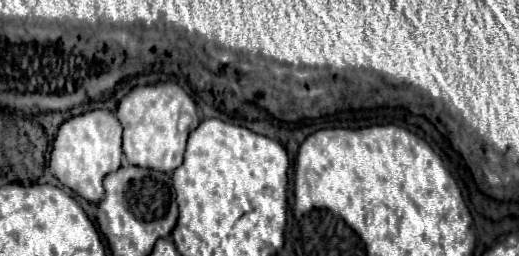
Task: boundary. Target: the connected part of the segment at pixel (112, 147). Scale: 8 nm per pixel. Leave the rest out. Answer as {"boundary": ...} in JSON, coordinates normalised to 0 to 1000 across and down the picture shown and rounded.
{"boundary":[[[185,426],[154,457],[139,457],[116,488],[104,543],[96,668],[104,691],[173,793],[200,777],[200,691],[235,652],[235,496],[220,441]]]}

